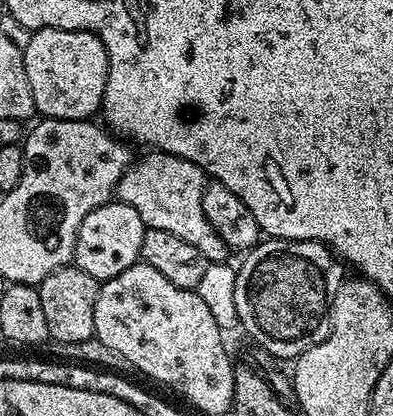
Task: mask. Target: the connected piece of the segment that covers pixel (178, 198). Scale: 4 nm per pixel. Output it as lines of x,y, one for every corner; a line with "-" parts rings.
148,151
148,156
136,159
127,169
115,188
118,203
133,206
141,214
141,222
153,230
169,230
185,242
193,242
193,247
205,254
208,264
221,264
228,259
229,249
213,230
205,210
201,206
203,187
208,182
200,164
177,158
168,152

